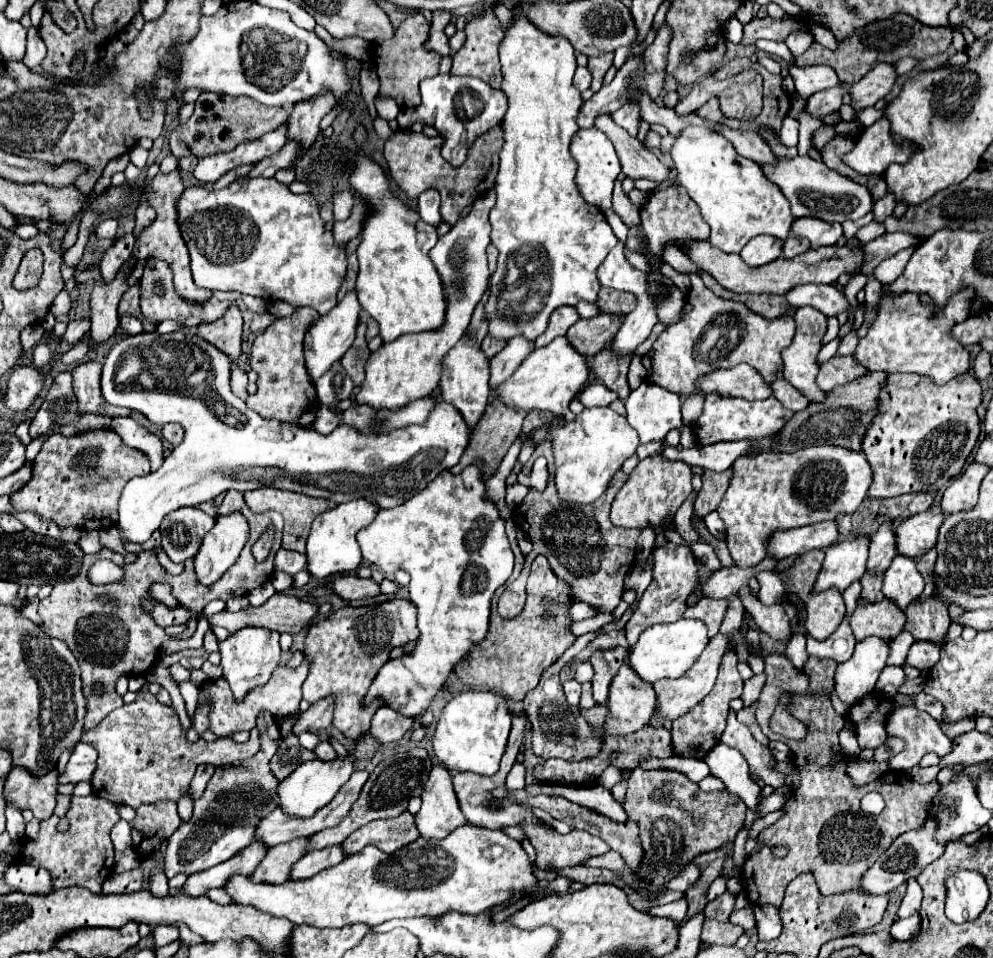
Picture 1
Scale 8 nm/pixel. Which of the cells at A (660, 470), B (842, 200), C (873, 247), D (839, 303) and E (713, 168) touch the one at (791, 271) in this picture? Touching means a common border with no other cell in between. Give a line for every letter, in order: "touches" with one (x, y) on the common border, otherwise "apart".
A: apart
B: apart
C: touches (862, 258)
D: touches (808, 282)
E: touches (720, 249)

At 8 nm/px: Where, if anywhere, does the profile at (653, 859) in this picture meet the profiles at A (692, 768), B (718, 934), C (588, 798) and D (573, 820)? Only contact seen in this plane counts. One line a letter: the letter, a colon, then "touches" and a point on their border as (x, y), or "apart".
A: touches (669, 770)
B: apart
C: touches (625, 811)
D: touches (640, 844)

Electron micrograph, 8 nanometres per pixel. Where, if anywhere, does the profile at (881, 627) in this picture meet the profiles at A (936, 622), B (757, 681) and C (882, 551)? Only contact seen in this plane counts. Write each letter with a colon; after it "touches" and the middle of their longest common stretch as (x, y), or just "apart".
A: touches (905, 619)
B: apart
C: apart

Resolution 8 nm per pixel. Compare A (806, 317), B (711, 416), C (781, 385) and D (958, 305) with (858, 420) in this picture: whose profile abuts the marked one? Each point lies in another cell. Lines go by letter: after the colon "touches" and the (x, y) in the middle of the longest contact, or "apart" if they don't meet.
A: touches (822, 401)
B: touches (785, 423)
C: touches (803, 408)
D: touches (880, 370)

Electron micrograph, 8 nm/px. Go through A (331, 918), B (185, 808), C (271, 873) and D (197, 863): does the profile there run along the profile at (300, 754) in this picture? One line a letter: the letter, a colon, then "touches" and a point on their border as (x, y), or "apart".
A: apart
B: apart
C: apart
D: touches (269, 762)

